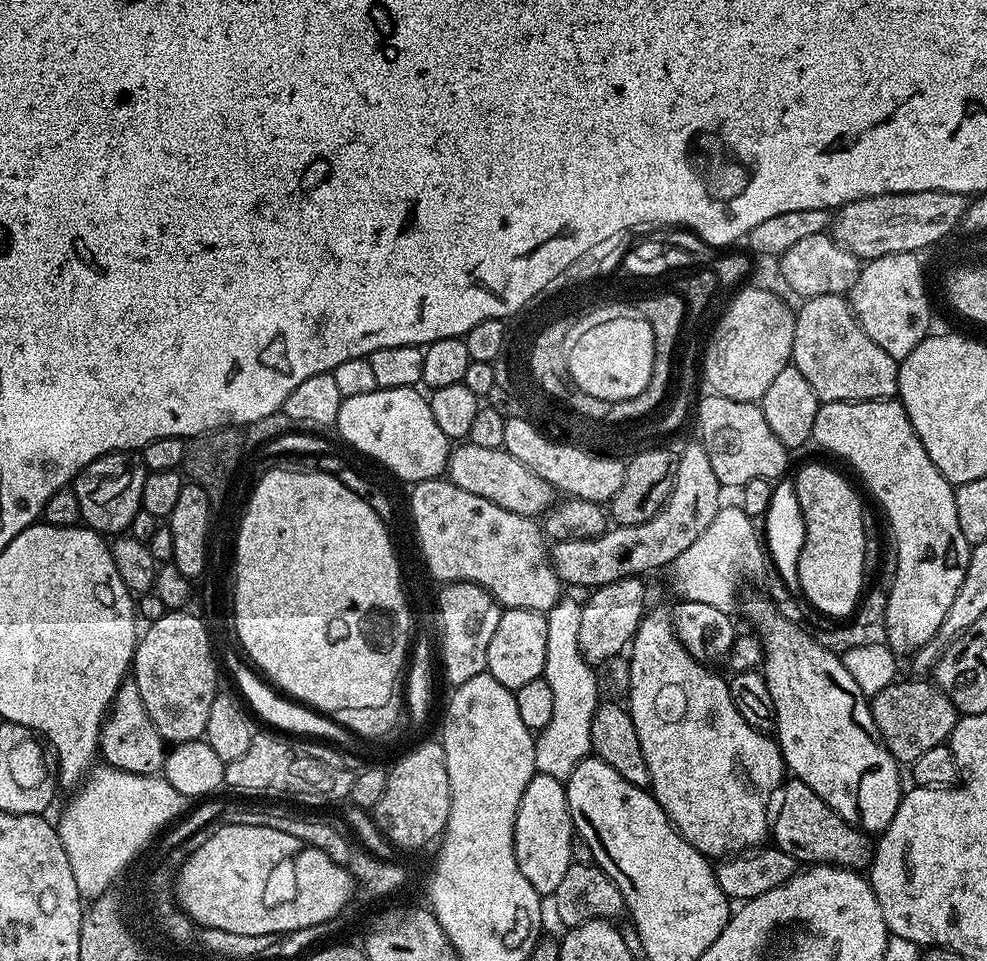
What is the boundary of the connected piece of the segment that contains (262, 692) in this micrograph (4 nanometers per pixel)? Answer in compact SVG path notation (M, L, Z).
M228 651L222 662L224 662L232 674L239 689L239 695L244 700L245 705L251 710L252 714L261 722L266 722L267 727L287 735L295 735L300 738L309 738L327 742L338 747L339 749L350 750L356 746L357 739L345 727L340 726L337 722L317 712L315 709L303 705L280 693L273 685L270 685L244 658L239 651Z

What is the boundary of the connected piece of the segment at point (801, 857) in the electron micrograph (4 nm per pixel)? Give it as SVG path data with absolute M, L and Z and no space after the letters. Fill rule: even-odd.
M789 779L779 789L779 796L780 805L777 808L775 805L774 815L770 820L770 836L775 847L790 854L790 858L804 866L815 863L834 864L838 868L864 870L871 865L873 841L860 829L850 826L841 816L834 814L830 806L821 804L818 794L814 794L814 790L806 786L806 782Z

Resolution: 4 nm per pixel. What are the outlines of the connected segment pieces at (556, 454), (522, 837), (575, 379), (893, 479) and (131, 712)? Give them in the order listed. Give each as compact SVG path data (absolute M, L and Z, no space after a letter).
M522 418L506 419L506 438L503 449L514 458L518 458L518 462L522 462L526 470L534 470L538 478L550 482L553 490L565 497L577 496L595 504L607 505L622 486L623 473L615 469L615 463L611 459L606 459L604 462L597 461L596 458L600 452L596 450L582 453L572 448L553 447L546 442L539 427Z
M537 772L530 778L526 790L522 790L522 802L518 802L518 814L514 818L514 858L526 882L534 886L541 898L555 894L566 870L570 870L573 841L574 829L565 781Z
M628 314L610 326L591 327L567 357L567 371L572 384L601 402L617 402L642 394L653 369L654 333L639 314Z
M899 399L862 400L854 404L838 402L837 404L821 403L814 418L812 440L820 443L828 452L841 456L858 475L864 479L872 496L884 507L888 515L888 524L892 527L892 536L896 550L896 577L892 587L887 589L888 601L884 611L882 629L883 639L896 654L911 654L930 642L946 618L946 610L954 603L954 594L966 578L970 545L962 538L962 529L958 526L958 514L954 510L953 485L930 462L926 446L918 438L906 410Z
M131 678L121 682L118 694L114 694L112 707L100 728L98 752L103 763L118 770L126 770L130 774L155 776L163 769L166 742L158 734L154 722L150 722L150 714L146 714L146 706L142 706L142 694L138 694L136 681Z

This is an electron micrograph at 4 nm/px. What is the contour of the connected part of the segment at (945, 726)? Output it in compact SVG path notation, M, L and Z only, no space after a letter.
M924 678L897 679L871 697L872 717L890 754L901 765L911 766L926 750L945 743L951 737L958 719L954 702L935 683Z

